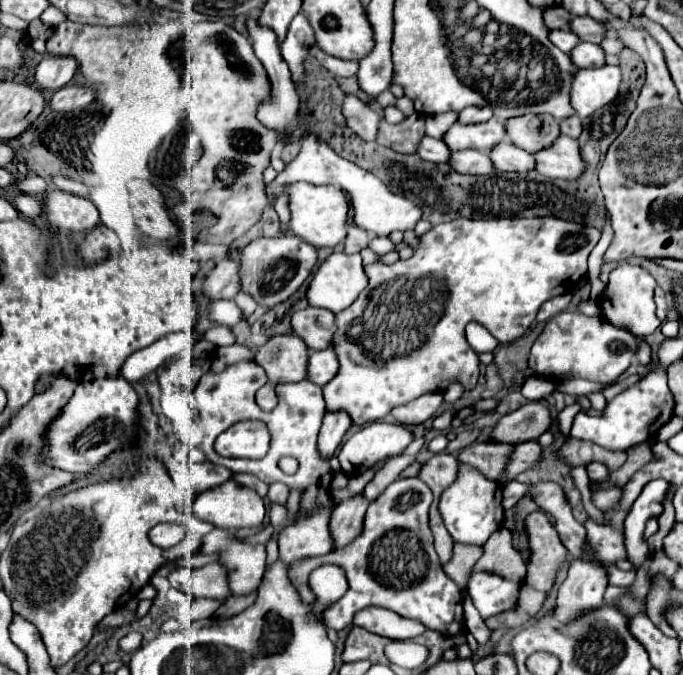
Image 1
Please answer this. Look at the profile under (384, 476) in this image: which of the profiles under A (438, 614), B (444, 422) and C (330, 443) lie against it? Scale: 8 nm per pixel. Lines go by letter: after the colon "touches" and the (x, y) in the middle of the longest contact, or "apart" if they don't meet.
A: touches (383, 489)
B: apart
C: apart

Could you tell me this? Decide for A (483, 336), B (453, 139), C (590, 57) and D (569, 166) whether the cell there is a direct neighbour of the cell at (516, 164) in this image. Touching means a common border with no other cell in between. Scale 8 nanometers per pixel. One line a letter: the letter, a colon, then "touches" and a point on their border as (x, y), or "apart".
A: apart
B: touches (497, 145)
C: apart
D: touches (535, 161)

